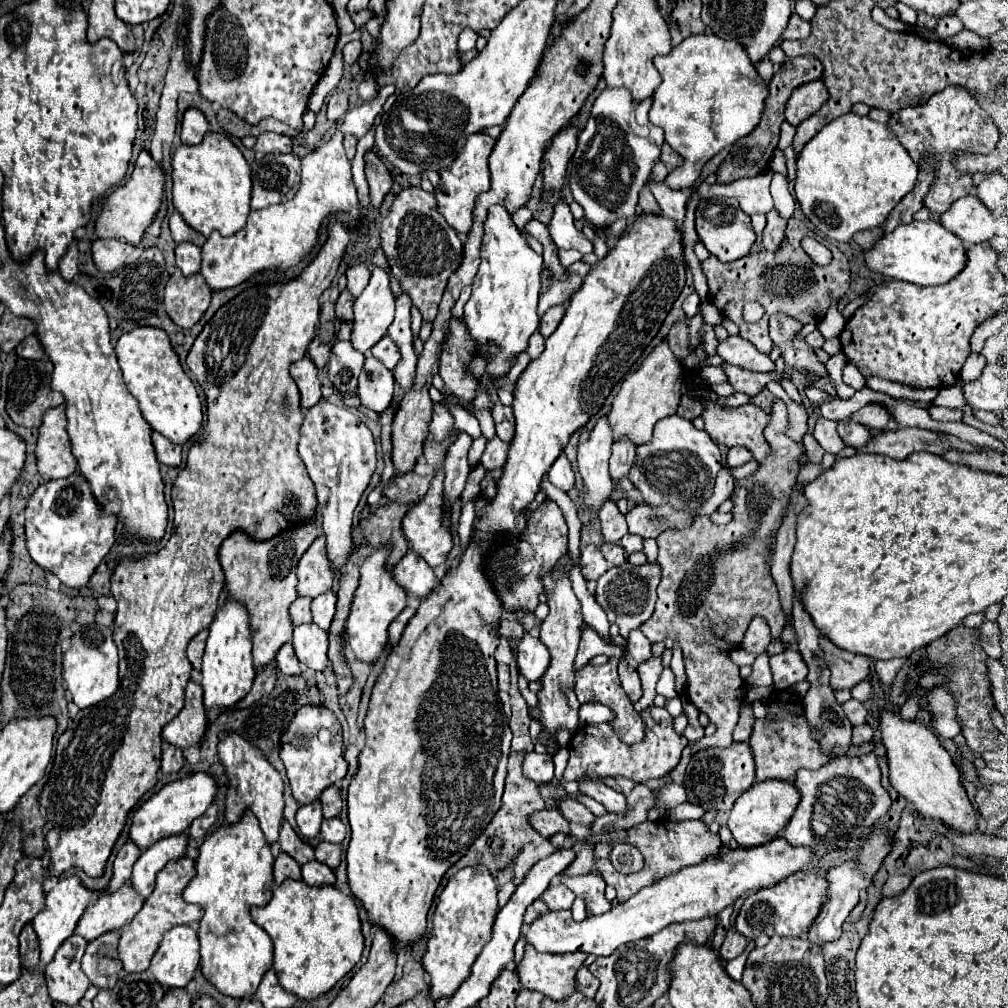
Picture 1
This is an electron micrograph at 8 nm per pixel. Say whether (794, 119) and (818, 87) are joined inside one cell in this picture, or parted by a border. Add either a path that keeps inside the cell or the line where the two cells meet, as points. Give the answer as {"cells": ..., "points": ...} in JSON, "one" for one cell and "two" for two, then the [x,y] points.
{"cells":"one","points":[[792,118],[794,107]]}

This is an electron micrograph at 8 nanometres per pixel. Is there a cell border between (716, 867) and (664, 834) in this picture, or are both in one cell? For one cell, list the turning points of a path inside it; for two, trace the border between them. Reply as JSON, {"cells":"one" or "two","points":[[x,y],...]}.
{"cells":"two","points":[[661,879],[669,876],[669,874],[676,874],[685,866],[702,864],[705,860],[716,858],[718,851],[722,848]]}

